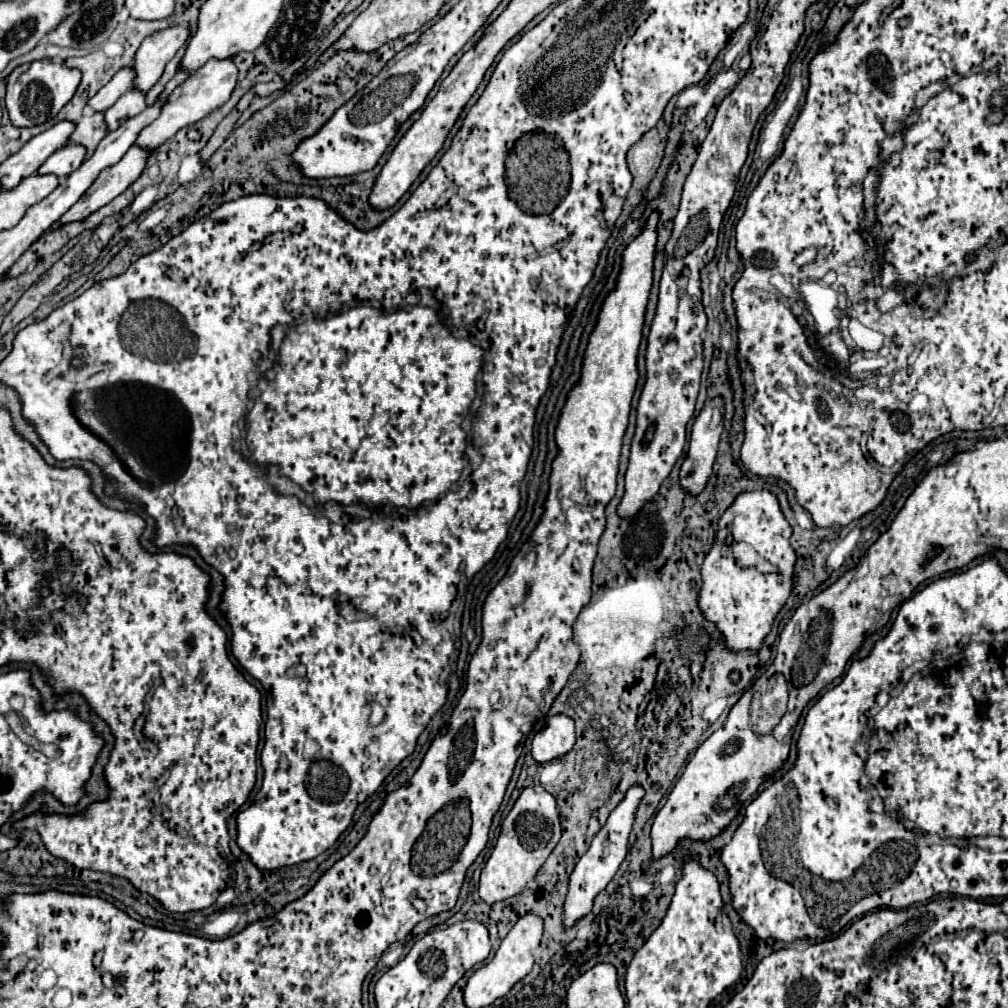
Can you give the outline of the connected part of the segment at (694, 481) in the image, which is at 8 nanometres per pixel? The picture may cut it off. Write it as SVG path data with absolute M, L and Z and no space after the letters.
M711 398L705 402L703 410L693 422L689 452L681 466L681 486L691 494L699 494L709 480L709 470L713 466L719 438L723 432L725 404L721 398Z

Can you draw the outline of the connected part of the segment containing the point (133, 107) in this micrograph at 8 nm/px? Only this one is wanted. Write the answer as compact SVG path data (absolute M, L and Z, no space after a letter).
M131 88L129 92L125 92L125 94L105 112L105 120L107 120L109 130L115 130L125 118L137 116L137 114L141 114L145 108L147 108L147 104L145 104L145 92L141 92L141 90L137 90L137 88Z

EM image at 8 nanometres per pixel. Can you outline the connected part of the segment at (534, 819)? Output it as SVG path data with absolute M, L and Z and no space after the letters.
M525 788L511 808L509 816L501 824L501 834L497 846L493 848L479 882L479 896L487 904L511 898L519 894L525 884L535 878L547 856L553 852L561 838L561 824L555 798L543 788Z

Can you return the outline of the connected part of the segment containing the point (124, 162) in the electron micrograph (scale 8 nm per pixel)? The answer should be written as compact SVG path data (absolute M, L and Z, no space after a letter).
M133 144L117 164L101 170L101 174L89 186L89 190L75 202L75 206L71 206L71 210L67 212L67 220L61 218L61 222L83 220L101 206L109 204L119 194L123 194L145 170L149 154L149 150Z

